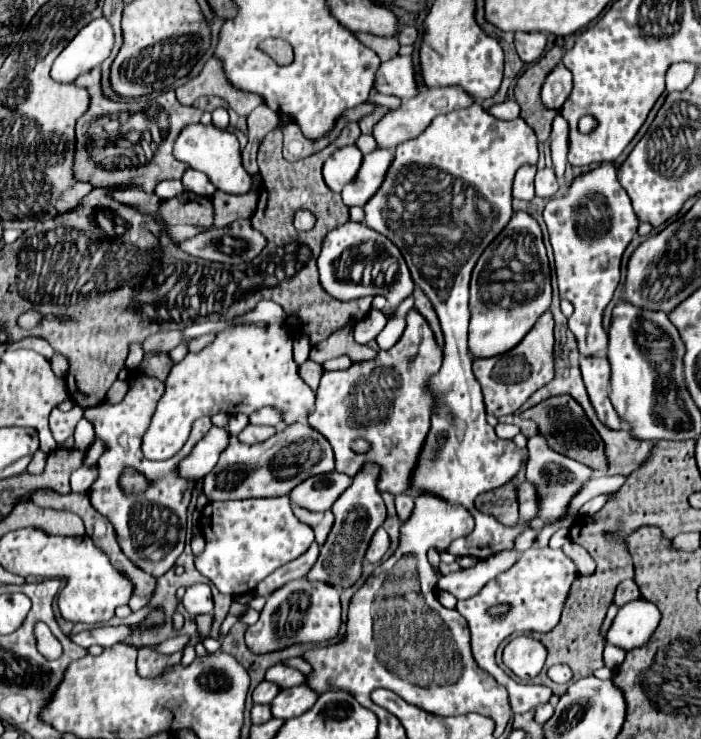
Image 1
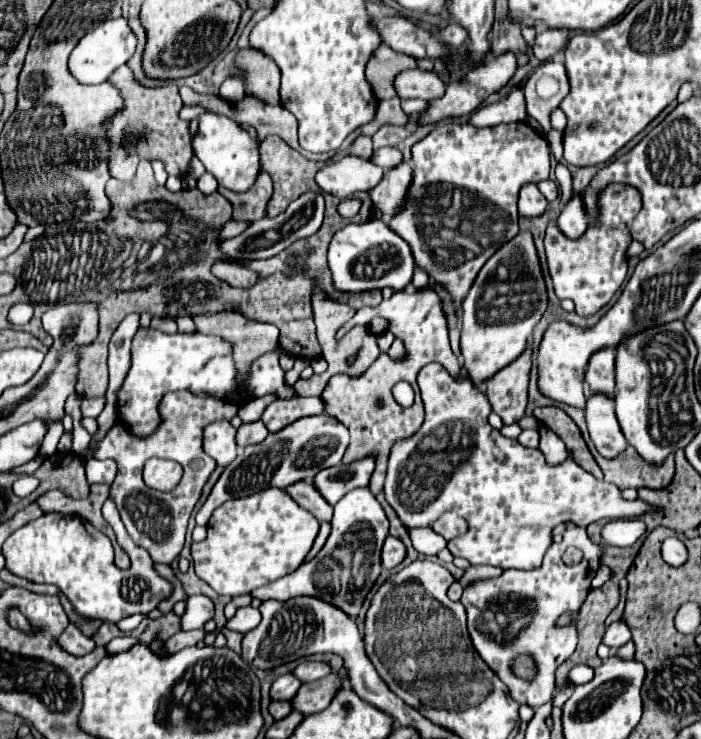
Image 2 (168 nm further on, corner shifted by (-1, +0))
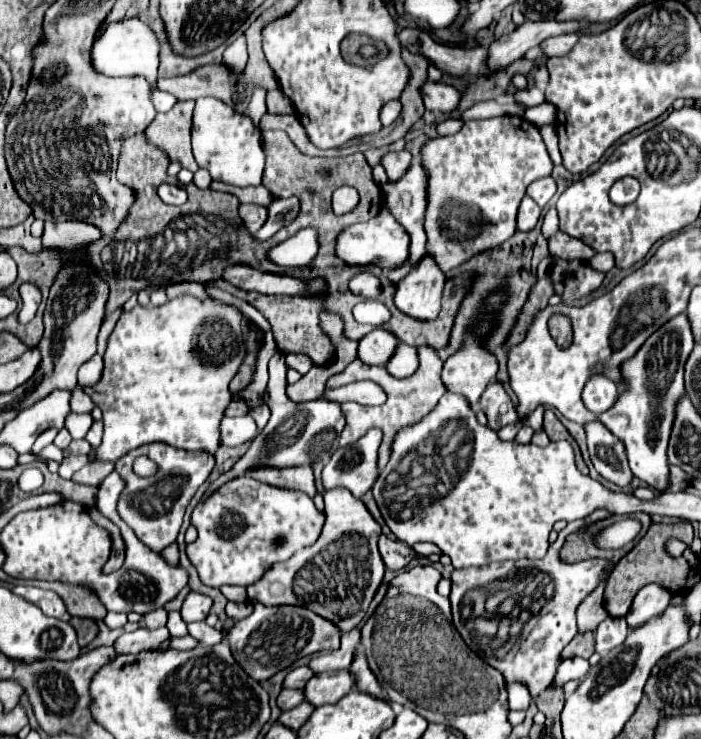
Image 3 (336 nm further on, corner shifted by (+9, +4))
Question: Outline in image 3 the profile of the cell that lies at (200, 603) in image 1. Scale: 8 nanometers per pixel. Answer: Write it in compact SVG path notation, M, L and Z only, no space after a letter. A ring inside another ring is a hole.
M190 591L188 597L184 599L184 605L180 609L180 615L182 615L184 623L204 621L208 617L208 613L210 613L210 607L212 607L212 599L208 595Z

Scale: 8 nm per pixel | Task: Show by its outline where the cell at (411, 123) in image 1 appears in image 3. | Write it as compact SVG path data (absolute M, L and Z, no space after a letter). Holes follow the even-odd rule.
M526 21L520 27L516 27L512 33L496 39L488 49L488 69L492 73L498 73L506 67L510 67L514 61L522 59L524 53L536 45L540 45L544 39L568 31L578 31L580 23L560 23L560 21Z

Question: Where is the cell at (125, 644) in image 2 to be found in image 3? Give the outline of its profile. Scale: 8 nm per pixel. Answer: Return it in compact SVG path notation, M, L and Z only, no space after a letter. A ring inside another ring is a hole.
M136 629L132 633L124 633L116 639L114 649L116 653L140 653L140 651L154 651L160 647L162 641L168 639L168 629L156 629L156 631L146 631L146 629Z

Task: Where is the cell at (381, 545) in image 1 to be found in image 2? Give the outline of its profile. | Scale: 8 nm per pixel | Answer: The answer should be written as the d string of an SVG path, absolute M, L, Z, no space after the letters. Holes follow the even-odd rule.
M388 535L386 541L384 541L384 547L382 547L382 567L384 569L394 569L398 567L406 557L406 547L400 539Z

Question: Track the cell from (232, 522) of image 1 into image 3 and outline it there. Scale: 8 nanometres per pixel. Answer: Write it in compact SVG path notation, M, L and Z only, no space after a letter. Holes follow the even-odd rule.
M240 477L226 487L220 487L208 501L198 503L192 511L192 525L198 529L198 539L186 545L186 555L196 567L198 577L208 587L242 585L248 587L262 579L262 575L280 561L290 559L294 553L312 545L322 529L324 515L318 513L312 499L300 491L284 491L272 485L264 485L252 477Z

